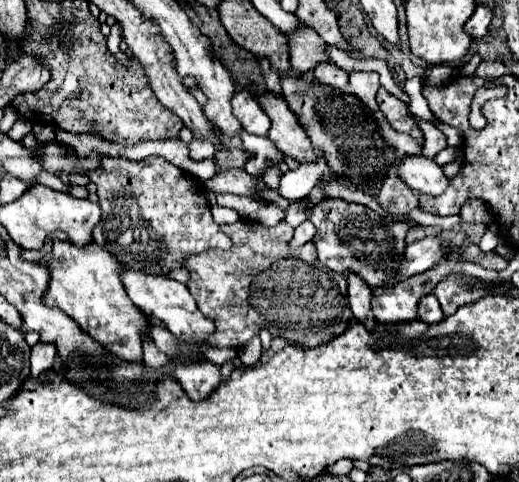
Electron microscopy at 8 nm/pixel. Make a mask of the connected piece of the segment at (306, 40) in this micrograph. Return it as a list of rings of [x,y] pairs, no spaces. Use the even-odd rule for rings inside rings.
[[[300,22],[302,30],[296,30],[288,34],[290,50],[292,50],[292,70],[298,70],[300,74],[306,74],[314,70],[314,66],[322,62],[330,62],[330,56],[326,54],[326,42],[320,40],[320,36],[310,28],[308,24]]]

